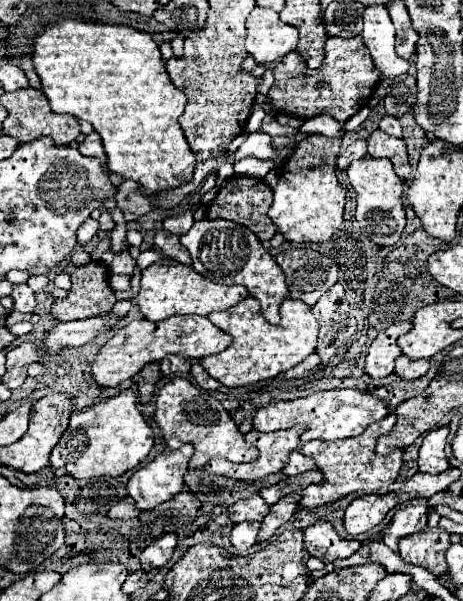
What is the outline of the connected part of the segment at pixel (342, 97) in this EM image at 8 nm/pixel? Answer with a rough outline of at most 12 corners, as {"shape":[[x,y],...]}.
{"shape":[[329,37],[309,69],[293,51],[273,69],[267,103],[339,123],[381,79],[361,37]]}

